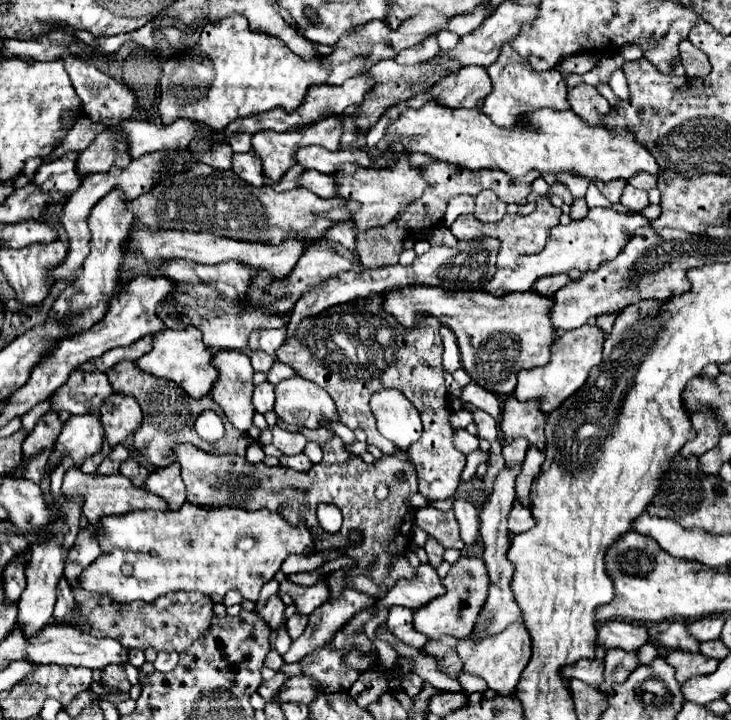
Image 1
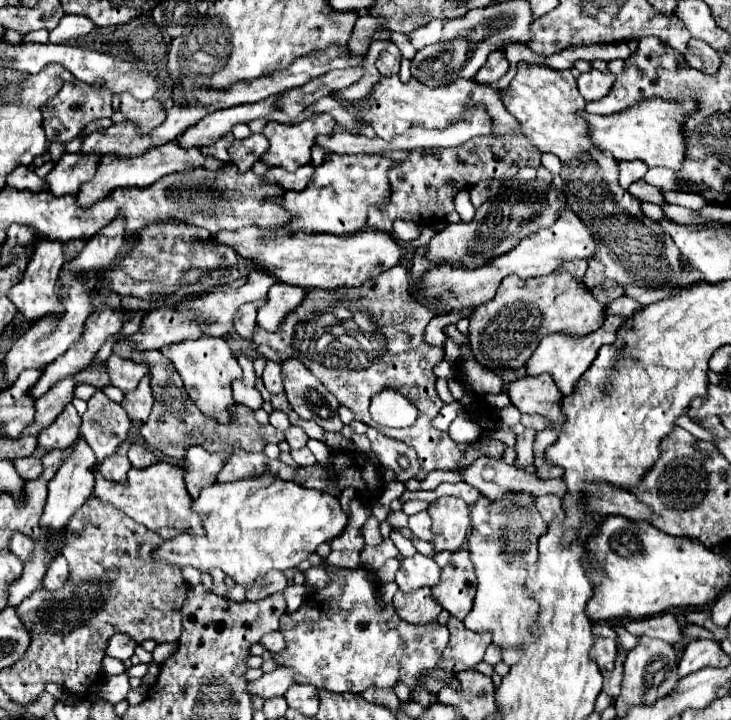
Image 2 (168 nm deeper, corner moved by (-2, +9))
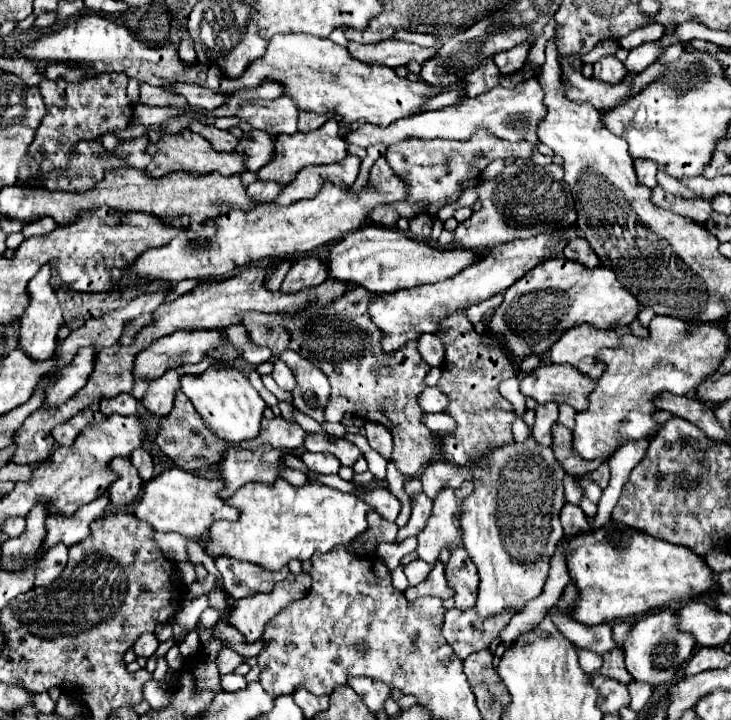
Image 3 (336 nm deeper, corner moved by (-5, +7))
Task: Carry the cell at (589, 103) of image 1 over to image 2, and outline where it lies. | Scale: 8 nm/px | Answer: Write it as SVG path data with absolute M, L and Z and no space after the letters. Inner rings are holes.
M591 70L591 72L581 74L581 76L577 78L579 92L581 92L581 96L583 96L587 102L601 100L605 94L609 94L613 82L615 82L613 74L601 74L601 72L597 72L597 70Z

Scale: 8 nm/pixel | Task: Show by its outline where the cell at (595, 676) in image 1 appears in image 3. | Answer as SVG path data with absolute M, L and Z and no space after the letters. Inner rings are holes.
M612 650L612 652L604 654L602 658L604 658L604 666L602 666L604 676L618 678L624 684L632 682L632 676L628 676L628 672L624 668L624 652L622 650Z

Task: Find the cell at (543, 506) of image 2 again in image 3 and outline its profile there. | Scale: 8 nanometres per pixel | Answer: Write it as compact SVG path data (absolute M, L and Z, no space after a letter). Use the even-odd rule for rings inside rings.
M566 504L560 512L560 520L562 520L562 526L564 526L564 532L566 536L576 536L580 532L590 532L590 524L588 524L588 518L586 514L582 512L580 506L574 506L574 504Z

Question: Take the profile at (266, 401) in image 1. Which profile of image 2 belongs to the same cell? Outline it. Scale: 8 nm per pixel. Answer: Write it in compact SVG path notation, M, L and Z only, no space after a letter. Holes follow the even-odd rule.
M267 362L261 380L263 380L265 388L267 388L271 394L281 394L281 392L283 392L283 380L281 380L281 366L279 366L279 364Z

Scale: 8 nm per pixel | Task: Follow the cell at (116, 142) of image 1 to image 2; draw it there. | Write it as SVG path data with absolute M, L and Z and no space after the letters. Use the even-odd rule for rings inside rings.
M121 94L121 108L119 108L127 122L131 122L141 136L157 128L165 120L165 108L157 100L145 100L139 102L135 98L129 98L129 94Z

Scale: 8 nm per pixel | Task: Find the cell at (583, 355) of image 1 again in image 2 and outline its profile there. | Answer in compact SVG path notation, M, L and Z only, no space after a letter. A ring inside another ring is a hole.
M607 316L603 326L587 336L579 336L579 338L571 338L571 336L563 336L563 334L551 334L545 336L537 350L533 352L533 356L527 362L527 376L539 376L539 374L551 374L557 388L561 390L563 396L569 396L577 384L577 380L583 376L583 372L591 366L591 362L597 356L599 346L603 344L611 344L615 340L615 330L625 322L627 318L623 316Z

